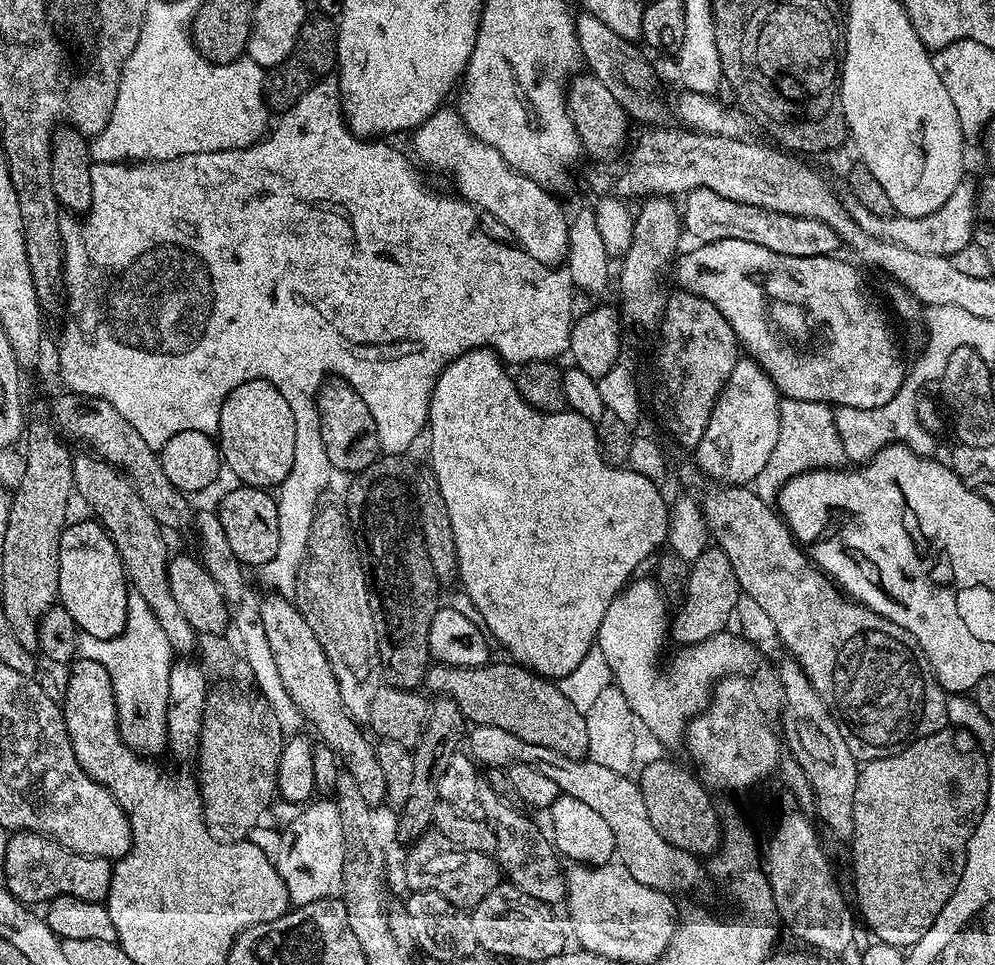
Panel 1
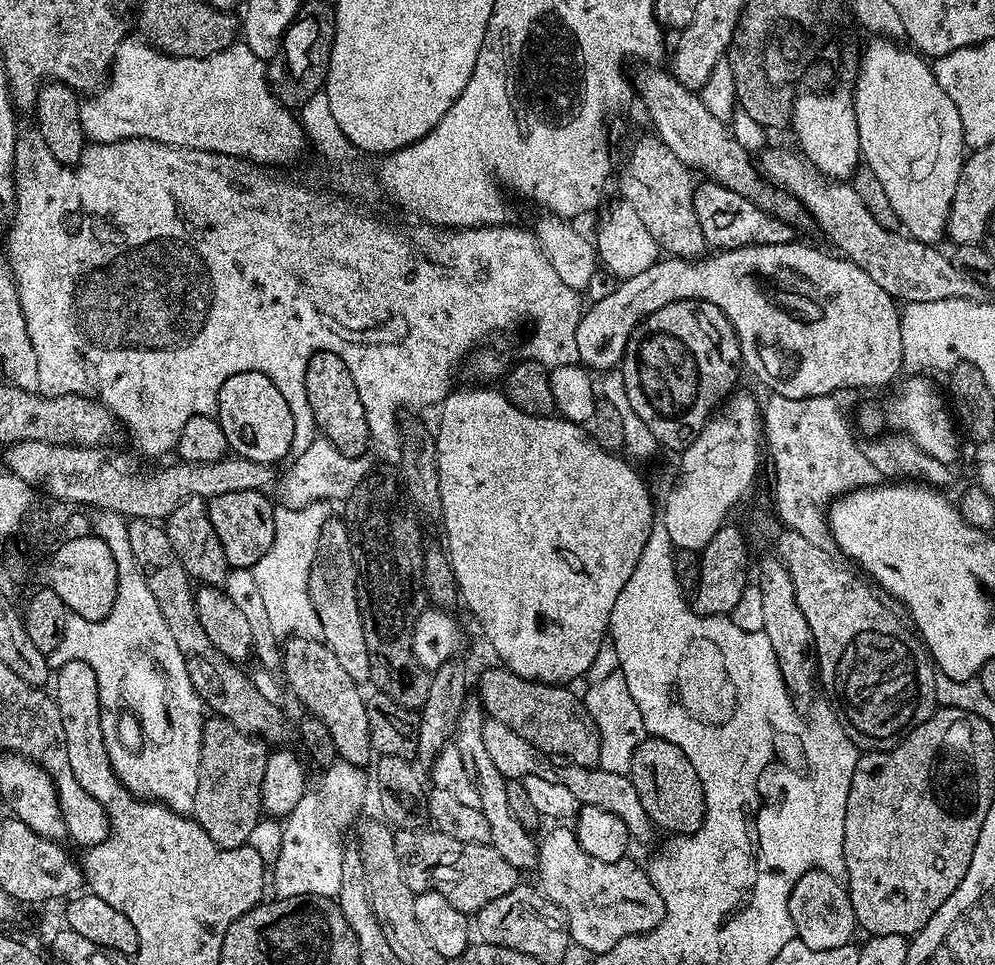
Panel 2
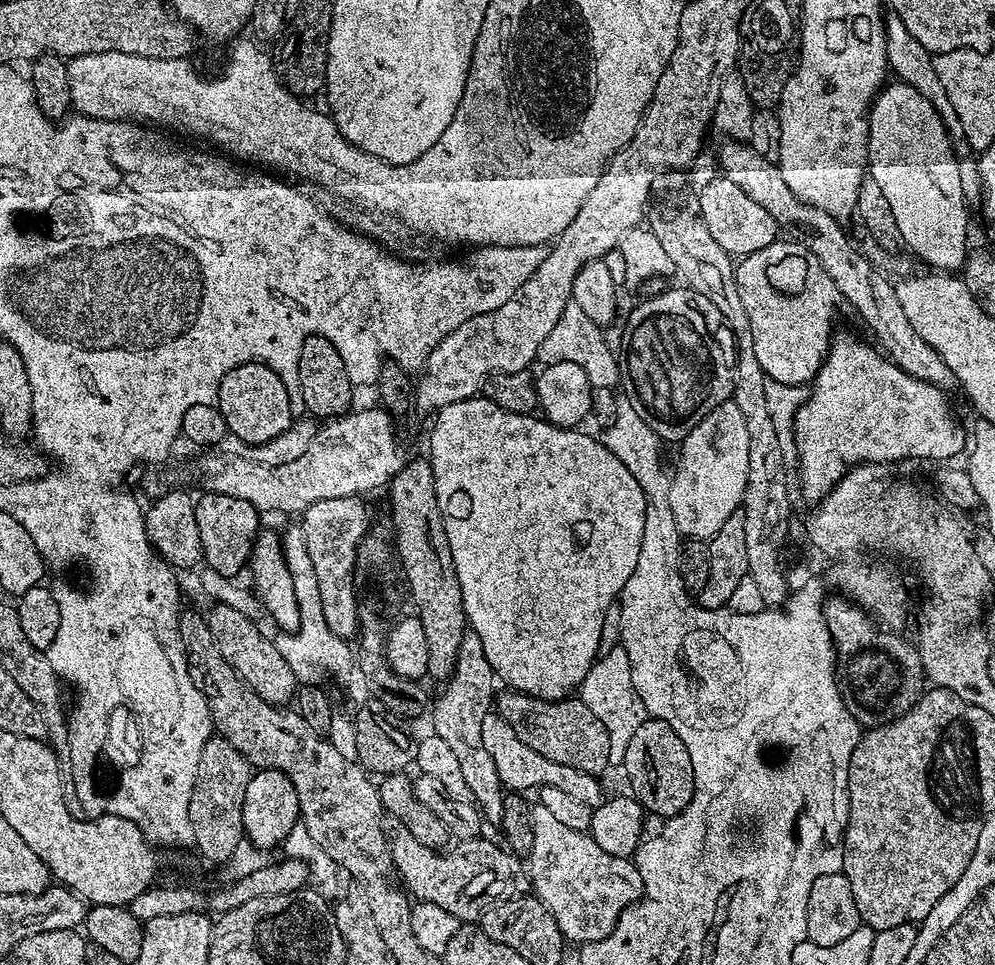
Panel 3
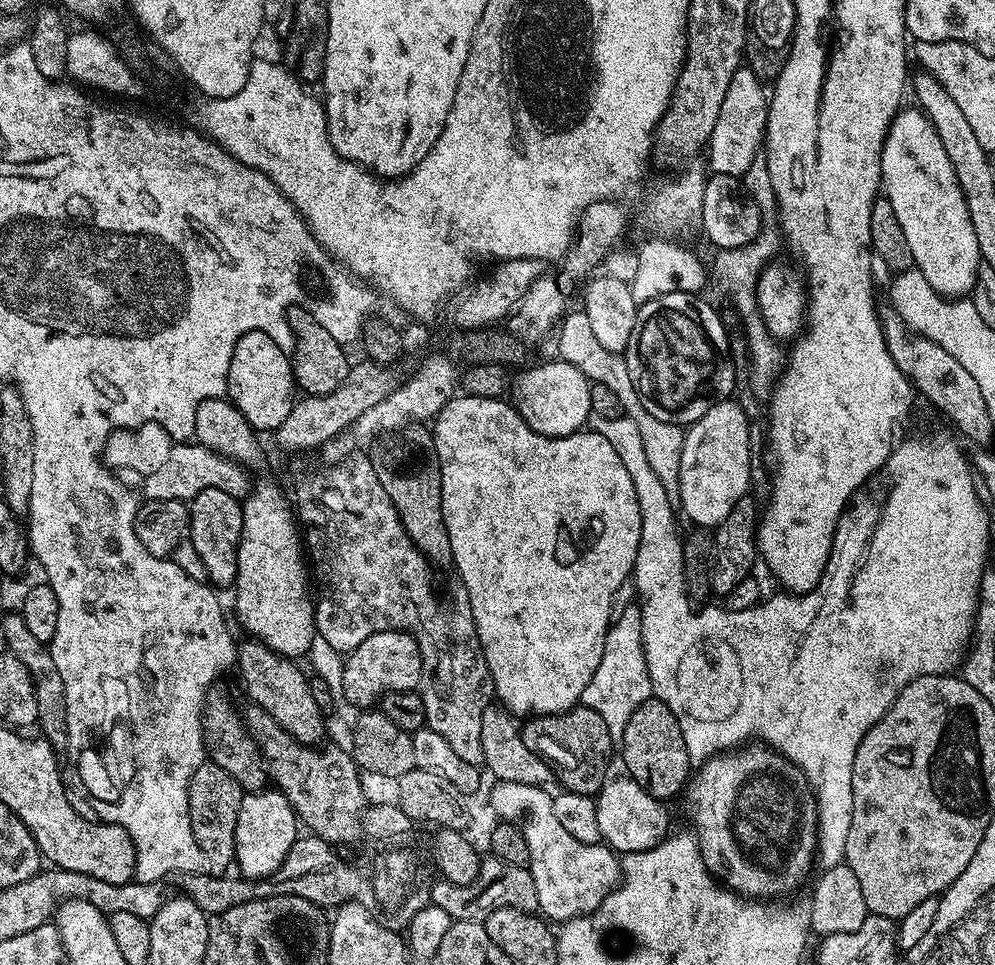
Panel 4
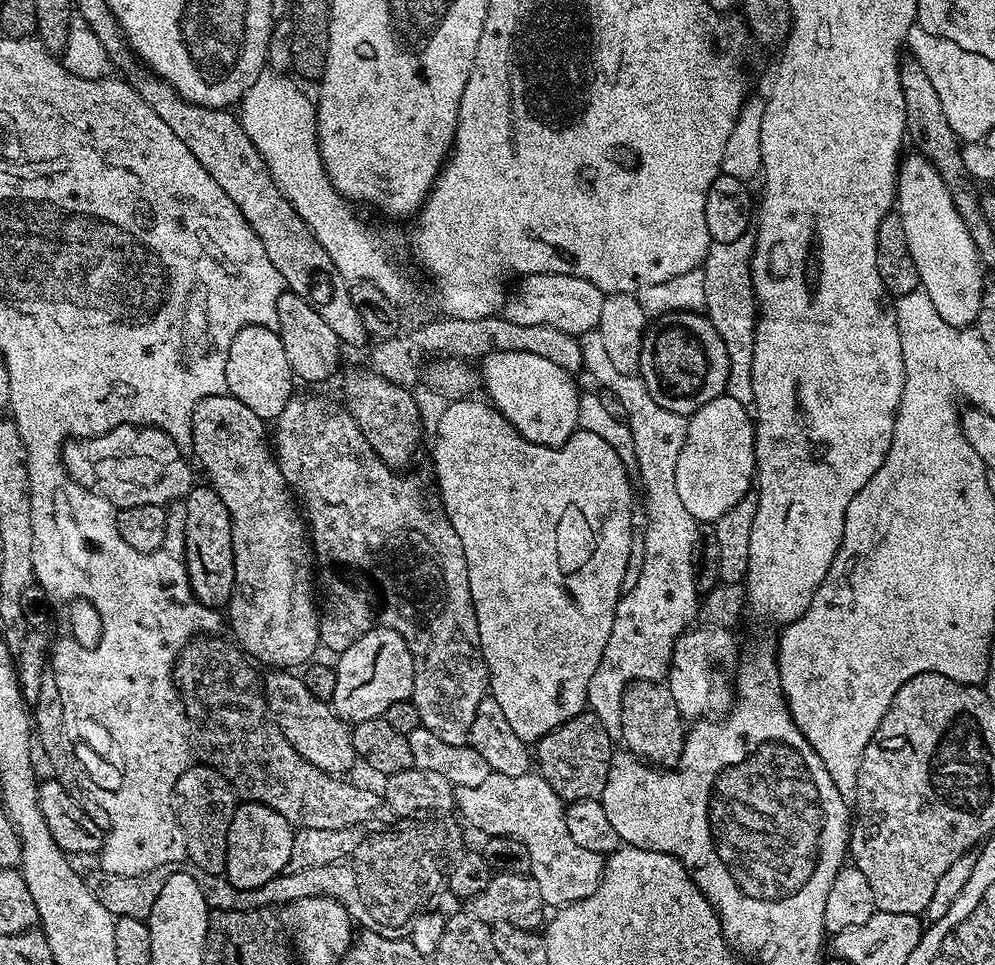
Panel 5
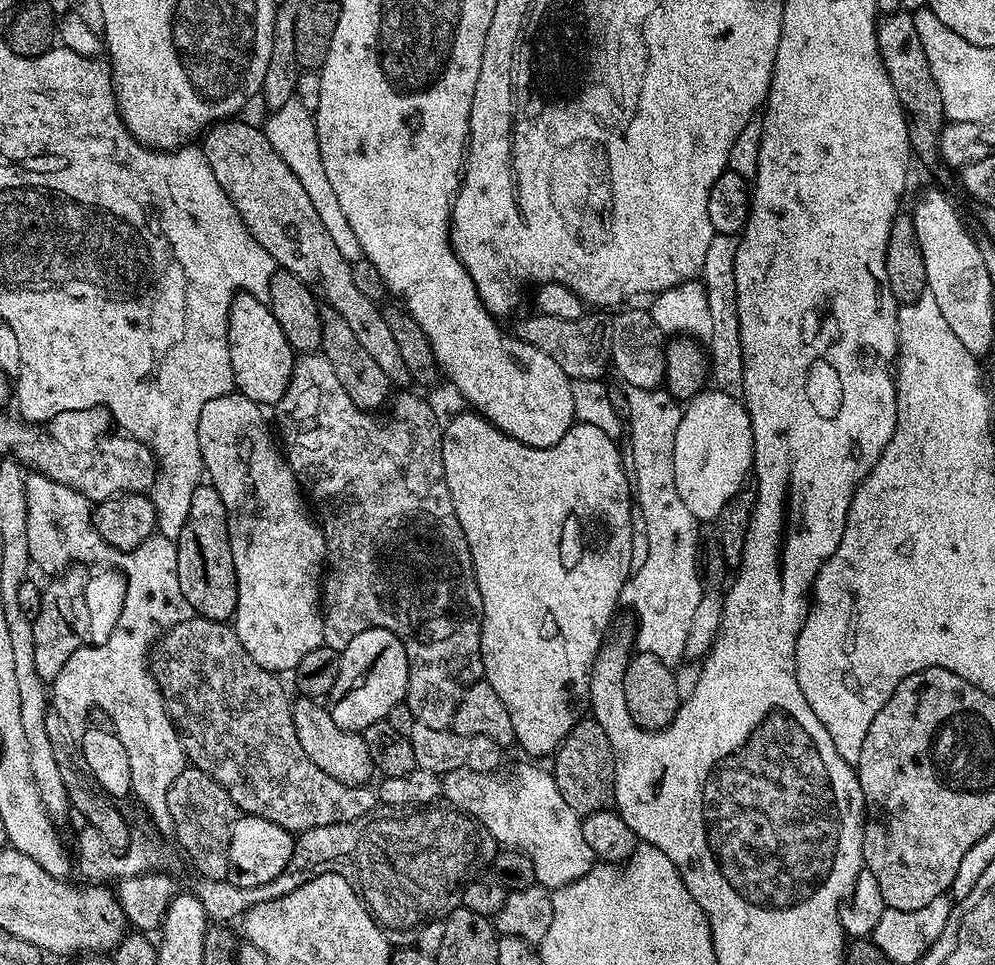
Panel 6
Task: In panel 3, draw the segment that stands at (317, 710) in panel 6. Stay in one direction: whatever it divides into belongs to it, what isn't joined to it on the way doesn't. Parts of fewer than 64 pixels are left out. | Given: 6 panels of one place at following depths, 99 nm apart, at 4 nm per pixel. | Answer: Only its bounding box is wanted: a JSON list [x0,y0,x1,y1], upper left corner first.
[206,602,298,706]

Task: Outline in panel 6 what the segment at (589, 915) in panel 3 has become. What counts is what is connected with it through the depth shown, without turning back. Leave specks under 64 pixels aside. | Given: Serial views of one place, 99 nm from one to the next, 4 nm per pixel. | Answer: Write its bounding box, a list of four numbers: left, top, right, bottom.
[442,764,594,890]

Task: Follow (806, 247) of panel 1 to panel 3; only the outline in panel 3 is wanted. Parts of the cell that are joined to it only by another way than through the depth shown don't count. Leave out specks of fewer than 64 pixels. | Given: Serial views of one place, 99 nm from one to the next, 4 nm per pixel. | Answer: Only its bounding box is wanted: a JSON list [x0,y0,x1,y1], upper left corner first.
[698,174,782,258]

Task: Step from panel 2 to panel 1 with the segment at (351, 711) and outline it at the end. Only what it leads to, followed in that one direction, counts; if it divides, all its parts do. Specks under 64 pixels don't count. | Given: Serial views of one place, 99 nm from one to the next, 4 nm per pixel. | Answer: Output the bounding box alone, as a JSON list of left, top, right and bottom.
[260,596,386,806]

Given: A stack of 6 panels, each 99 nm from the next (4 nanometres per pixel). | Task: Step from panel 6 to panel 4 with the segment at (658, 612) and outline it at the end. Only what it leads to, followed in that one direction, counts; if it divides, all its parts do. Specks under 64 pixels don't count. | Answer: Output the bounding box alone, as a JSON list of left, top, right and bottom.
[556,310,685,742]

